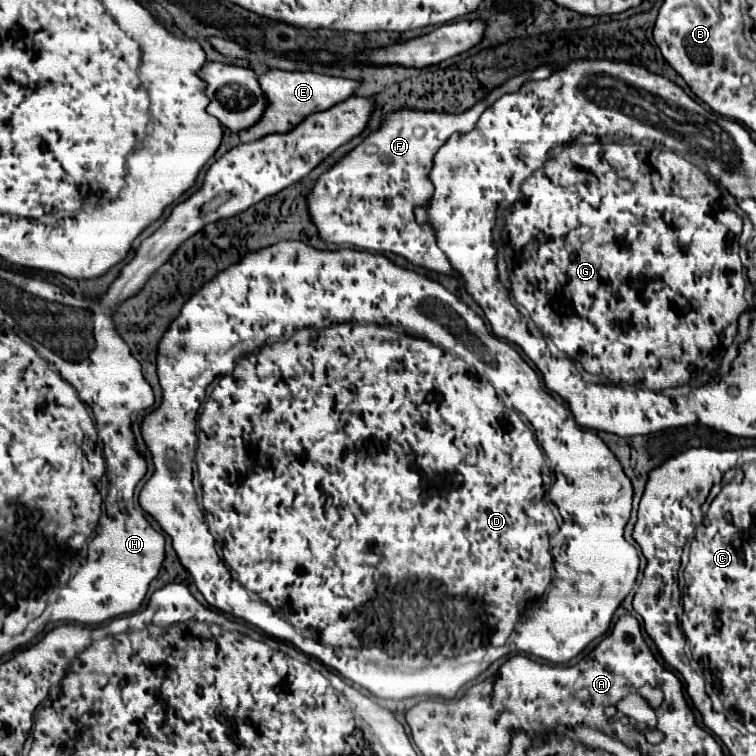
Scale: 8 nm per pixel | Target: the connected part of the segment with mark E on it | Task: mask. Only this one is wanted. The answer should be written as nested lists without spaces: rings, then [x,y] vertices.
[[[268,70],[266,74],[260,74],[258,84],[260,84],[268,104],[264,108],[262,118],[254,126],[238,132],[242,142],[252,142],[252,140],[258,140],[272,132],[292,130],[294,126],[298,126],[298,122],[302,122],[302,118],[306,118],[314,112],[328,110],[330,106],[350,98],[358,88],[358,82],[354,82],[354,80],[324,76],[324,74],[316,74],[316,72],[284,72],[284,70]]]

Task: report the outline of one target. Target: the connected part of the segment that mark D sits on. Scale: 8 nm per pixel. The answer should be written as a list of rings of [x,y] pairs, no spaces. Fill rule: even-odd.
[[[288,240],[288,242],[278,242],[278,244],[274,244],[274,246],[268,246],[268,248],[262,248],[262,250],[258,250],[258,252],[252,252],[252,254],[248,254],[248,256],[244,256],[244,258],[242,258],[242,262],[240,262],[240,264],[234,264],[234,266],[230,266],[230,268],[226,268],[226,270],[224,270],[224,272],[220,272],[220,274],[218,274],[218,276],[216,276],[216,278],[214,278],[214,280],[210,280],[210,282],[208,282],[208,284],[206,284],[206,286],[202,286],[202,290],[198,290],[198,292],[196,292],[196,294],[194,294],[194,296],[192,296],[192,298],[190,298],[190,300],[188,300],[188,302],[186,302],[186,304],[184,304],[184,308],[182,308],[182,312],[180,312],[180,316],[178,316],[178,318],[176,318],[176,320],[174,320],[174,322],[172,322],[172,324],[170,324],[170,328],[168,328],[168,332],[166,332],[166,334],[164,334],[164,338],[162,338],[162,342],[160,342],[160,348],[158,348],[158,378],[160,378],[160,386],[162,386],[162,392],[164,392],[164,398],[162,398],[162,406],[160,406],[160,408],[158,408],[158,410],[154,410],[154,412],[150,412],[150,414],[146,414],[146,418],[144,418],[144,422],[142,422],[142,438],[144,438],[144,442],[146,442],[146,446],[148,446],[148,450],[150,450],[150,454],[152,454],[152,460],[154,460],[154,466],[156,466],[156,470],[154,470],[154,474],[152,474],[152,478],[150,478],[150,480],[148,480],[148,482],[146,482],[146,486],[144,486],[144,488],[142,488],[142,492],[140,492],[140,506],[142,506],[142,510],[144,510],[144,512],[148,512],[148,514],[150,514],[150,516],[152,516],[152,518],[154,518],[154,520],[156,520],[156,522],[158,522],[158,524],[160,524],[160,528],[162,528],[162,530],[164,530],[164,532],[166,532],[166,534],[168,534],[168,536],[170,536],[170,538],[172,538],[172,546],[174,546],[174,550],[176,550],[176,554],[178,554],[178,558],[180,558],[180,562],[182,562],[182,566],[184,566],[184,568],[186,568],[186,570],[188,570],[188,572],[190,572],[190,574],[192,574],[192,578],[194,578],[194,582],[196,582],[196,586],[198,586],[198,590],[200,590],[200,592],[202,592],[202,594],[204,594],[204,598],[206,598],[206,602],[208,602],[208,604],[210,604],[210,606],[214,606],[214,608],[218,608],[218,610],[220,610],[220,612],[226,612],[226,614],[232,614],[232,616],[236,616],[236,618],[242,618],[242,620],[246,620],[246,622],[250,622],[250,624],[254,624],[254,626],[256,626],[256,628],[260,628],[260,630],[262,630],[262,632],[266,632],[266,634],[268,634],[268,636],[274,636],[274,638],[278,638],[278,640],[286,640],[286,642],[290,642],[290,644],[294,644],[294,646],[296,646],[296,648],[298,648],[298,650],[302,650],[302,652],[304,652],[304,654],[308,654],[308,656],[314,656],[314,658],[318,658],[318,660],[320,660],[320,662],[322,662],[322,664],[326,664],[326,666],[330,666],[330,668],[334,668],[334,670],[338,670],[338,672],[340,672],[340,674],[342,674],[342,676],[344,676],[344,678],[348,678],[348,680],[350,680],[350,682],[354,682],[354,684],[358,684],[358,686],[362,686],[362,688],[366,688],[366,690],[370,690],[370,692],[372,692],[372,694],[374,694],[374,696],[376,696],[376,698],[390,698],[390,700],[404,700],[404,698],[412,698],[412,696],[418,696],[418,694],[422,694],[422,696],[440,696],[440,697],[431,697],[431,698],[428,698],[428,699],[426,699],[426,700],[443,700],[443,699],[442,699],[442,698],[454,698],[454,696],[456,696],[456,692],[458,692],[458,690],[460,690],[460,688],[462,688],[462,686],[464,686],[464,684],[466,684],[466,682],[470,682],[470,680],[474,680],[474,678],[476,678],[476,676],[478,676],[478,674],[480,674],[480,672],[484,672],[484,670],[486,670],[486,668],[488,668],[488,666],[490,666],[490,664],[492,664],[492,662],[494,662],[494,660],[498,660],[498,658],[502,658],[502,656],[504,656],[504,654],[512,654],[512,652],[524,652],[524,654],[530,654],[530,656],[536,656],[536,658],[542,658],[542,660],[548,660],[548,662],[552,662],[552,664],[568,664],[568,662],[570,662],[570,660],[572,660],[572,658],[574,658],[574,656],[578,656],[578,654],[580,654],[580,652],[582,652],[582,650],[584,650],[584,648],[586,648],[586,646],[588,646],[588,644],[590,644],[590,642],[592,642],[592,640],[594,640],[594,638],[598,638],[598,636],[602,636],[602,634],[604,634],[604,632],[606,632],[606,630],[608,630],[608,628],[610,628],[610,622],[612,622],[612,616],[614,616],[614,612],[616,612],[616,608],[618,608],[618,606],[620,606],[620,602],[622,602],[622,600],[624,600],[624,598],[626,598],[626,594],[628,594],[628,592],[630,592],[630,590],[632,590],[632,588],[634,588],[634,584],[636,584],[636,578],[638,578],[638,566],[640,566],[640,558],[638,558],[638,552],[636,552],[636,548],[634,548],[634,546],[632,546],[632,544],[630,544],[630,542],[628,542],[628,540],[626,540],[626,538],[624,538],[624,528],[626,528],[626,524],[628,524],[628,520],[630,520],[630,512],[632,512],[632,482],[630,482],[630,478],[628,478],[628,476],[626,476],[626,474],[624,474],[624,470],[622,470],[622,466],[620,466],[620,462],[618,462],[618,458],[616,458],[616,456],[614,456],[614,454],[612,454],[612,452],[610,452],[610,448],[608,448],[608,446],[606,446],[606,444],[604,444],[604,442],[602,442],[602,440],[600,440],[600,438],[598,438],[598,436],[596,436],[596,434],[594,434],[594,430],[588,430],[588,428],[582,428],[582,426],[578,426],[578,424],[576,424],[576,422],[574,422],[574,418],[572,418],[572,414],[570,414],[570,410],[568,410],[568,406],[566,406],[566,404],[562,404],[562,402],[560,402],[560,400],[556,400],[556,398],[554,398],[554,396],[552,396],[552,394],[548,394],[548,392],[546,392],[546,390],[544,390],[544,388],[542,388],[542,384],[540,384],[540,380],[538,380],[538,376],[536,376],[536,372],[534,372],[534,370],[532,370],[532,368],[530,368],[530,366],[528,366],[528,364],[526,364],[526,360],[524,360],[524,358],[522,358],[522,356],[520,356],[520,354],[518,354],[518,352],[516,352],[516,350],[514,350],[514,348],[512,348],[512,344],[508,344],[508,342],[506,342],[506,340],[500,340],[500,338],[496,338],[496,336],[494,336],[494,334],[492,334],[492,332],[490,332],[490,328],[488,328],[488,326],[486,326],[486,324],[484,324],[484,320],[482,320],[482,318],[480,318],[480,316],[478,316],[478,314],[476,314],[476,312],[474,312],[474,310],[472,310],[472,308],[470,308],[470,306],[468,306],[468,304],[464,304],[464,302],[462,302],[462,300],[458,300],[458,298],[456,298],[456,296],[454,296],[454,294],[452,294],[452,292],[448,292],[448,290],[446,290],[446,288],[444,288],[444,286],[442,286],[442,284],[440,284],[440,282],[436,282],[436,280],[430,280],[430,278],[426,278],[426,276],[422,276],[422,274],[418,274],[418,272],[414,272],[414,270],[406,270],[406,268],[400,268],[400,266],[396,266],[396,264],[392,264],[392,262],[390,262],[390,260],[388,260],[388,258],[386,258],[386,256],[382,256],[382,254],[372,254],[372,252],[366,252],[366,250],[364,250],[364,252],[360,252],[360,250],[352,250],[352,248],[348,248],[348,250],[336,250],[336,252],[330,252],[330,250],[316,250],[316,248],[312,248],[312,246],[306,246],[306,244],[304,244],[304,242],[290,242],[290,240]],[[208,384],[210,384],[210,386],[214,386],[214,388],[212,388],[212,390],[210,390],[210,392],[208,392],[208,388],[206,388],[206,386],[208,386]],[[196,446],[198,446],[198,478],[200,478],[200,484],[202,484],[202,506],[200,506],[200,504],[198,504],[198,500],[196,500],[196,490],[194,490],[194,484],[192,484],[192,462],[194,462],[194,454],[196,454]],[[552,504],[554,504],[554,506],[556,506],[556,508],[558,508],[558,512],[560,512],[560,516],[562,516],[562,526],[556,526],[556,518],[554,518],[554,514],[552,514]],[[530,614],[534,614],[534,618],[532,618],[532,620],[530,620],[530,624],[524,624],[524,628],[516,628],[516,632],[514,632],[514,626],[518,626],[518,620],[522,620],[522,618],[530,618]]]

